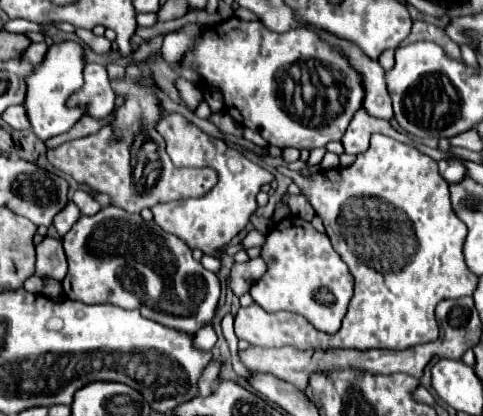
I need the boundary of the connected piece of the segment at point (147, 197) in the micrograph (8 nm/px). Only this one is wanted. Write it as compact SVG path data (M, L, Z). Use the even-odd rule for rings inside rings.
M130 65L126 67L126 79L112 81L112 89L126 97L114 123L94 135L48 149L48 161L74 181L88 185L92 191L106 193L112 205L130 213L140 213L146 207L152 209L158 203L208 193L218 183L218 173L212 169L178 169L172 165L168 153L164 153L164 141L154 129L156 121L160 121L160 101L152 91L138 87L136 77L148 79L136 65Z

